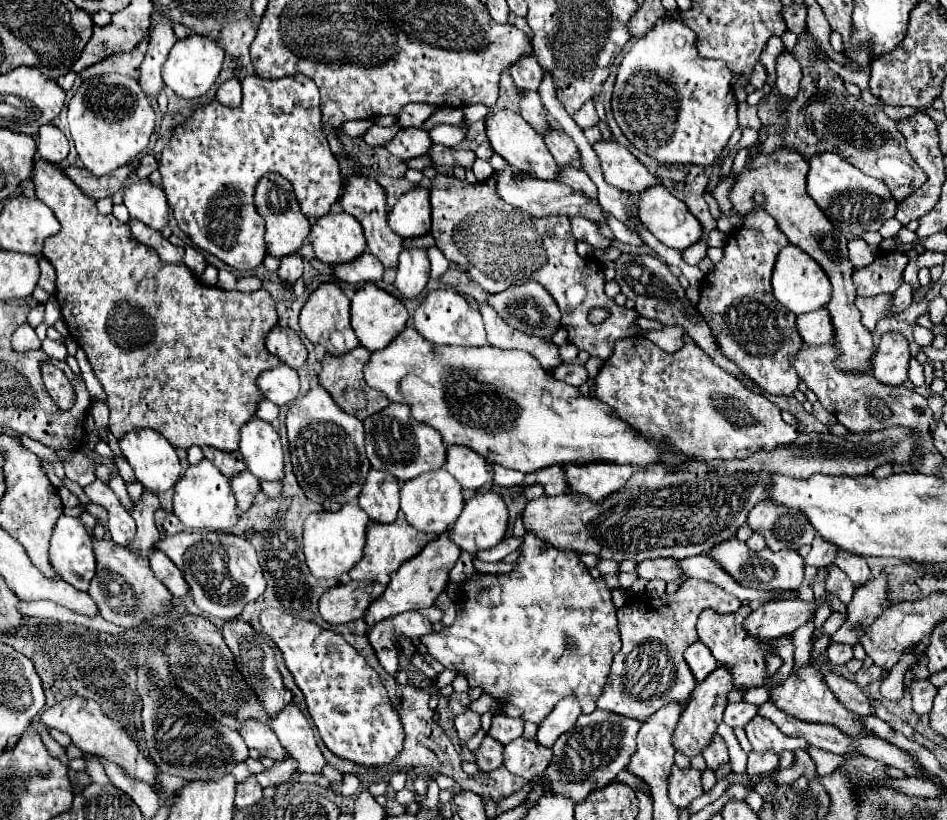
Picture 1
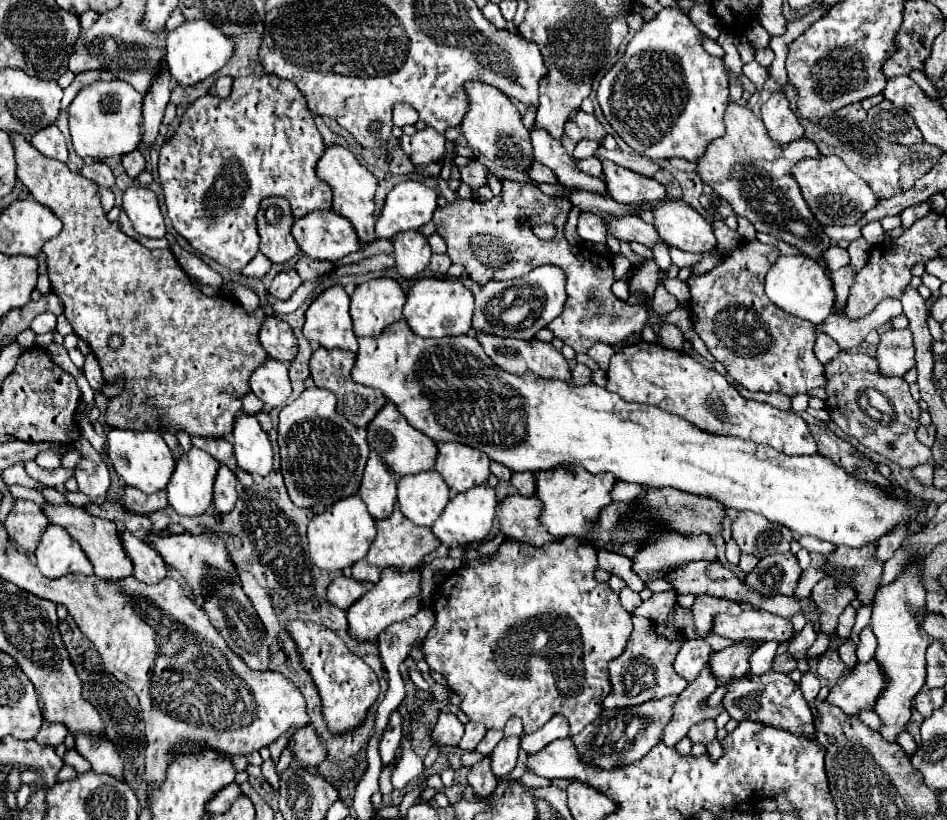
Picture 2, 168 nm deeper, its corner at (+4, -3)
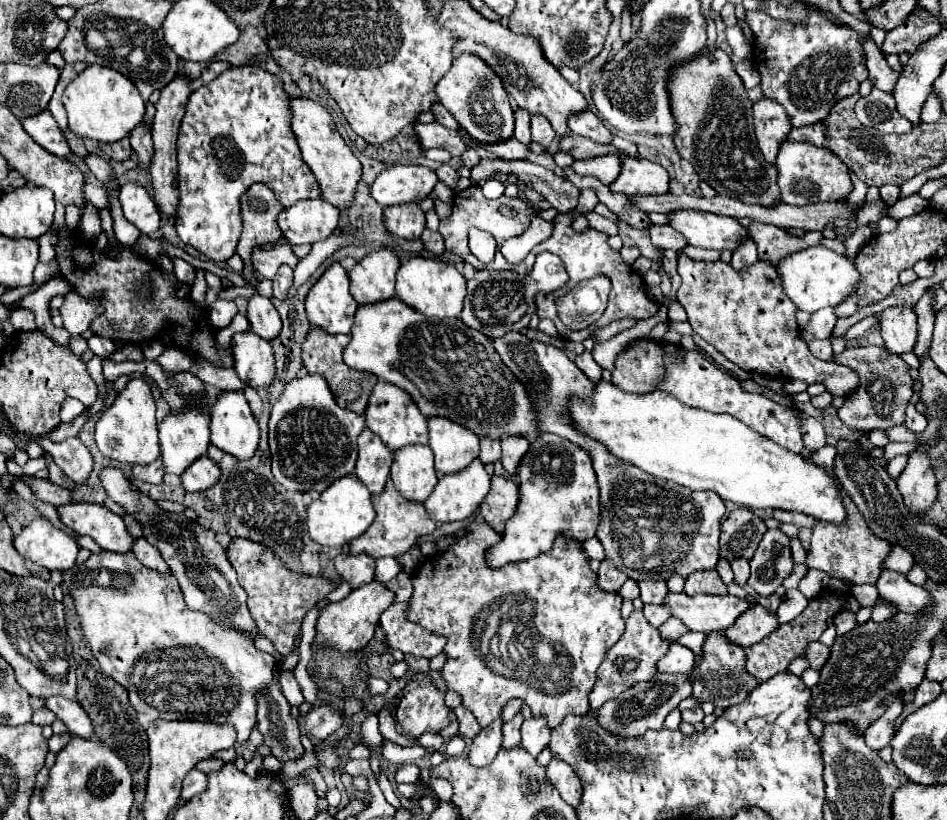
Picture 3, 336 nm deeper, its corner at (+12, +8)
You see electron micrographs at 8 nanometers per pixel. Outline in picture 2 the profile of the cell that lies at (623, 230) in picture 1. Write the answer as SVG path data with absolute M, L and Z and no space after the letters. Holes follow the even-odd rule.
M659 243L657 247L651 247L651 251L653 251L653 261L659 265L659 269L661 269L661 271L665 271L665 269L671 265L669 249L667 249L663 243Z

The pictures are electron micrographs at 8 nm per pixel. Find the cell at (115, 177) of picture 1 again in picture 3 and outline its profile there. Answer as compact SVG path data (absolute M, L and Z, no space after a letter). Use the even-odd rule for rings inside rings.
M113 192L109 196L109 204L111 204L111 216L113 216L113 230L115 230L115 238L123 244L123 246L133 246L139 238L139 230L135 226L131 226L123 214L121 214L121 204L117 198L117 192Z

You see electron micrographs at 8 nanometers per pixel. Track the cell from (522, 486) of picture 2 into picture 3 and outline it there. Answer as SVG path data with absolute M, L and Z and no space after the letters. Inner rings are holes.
M501 438L501 446L503 446L503 456L501 456L503 468L509 474L515 474L517 464L521 462L523 454L529 448L529 440L527 438Z

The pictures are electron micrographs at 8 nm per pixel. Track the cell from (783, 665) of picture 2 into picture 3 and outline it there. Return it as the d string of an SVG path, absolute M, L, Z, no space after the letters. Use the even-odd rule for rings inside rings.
M823 588L817 596L813 596L807 604L807 608L797 616L793 618L791 622L787 624L781 624L775 632L771 632L767 638L763 638L761 642L745 648L745 670L757 678L757 682L765 682L769 680L773 674L781 672L781 670L787 670L789 662L797 656L803 654L805 646L813 640L819 640L819 636L825 632L827 628L827 622L841 610L851 610L851 612L857 612L861 606L859 602L851 596L851 592L835 592L831 588Z

